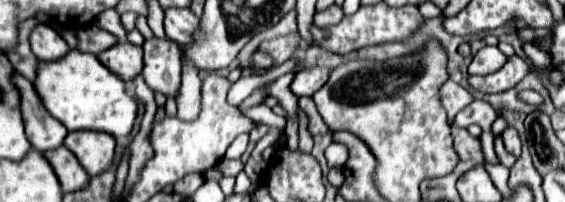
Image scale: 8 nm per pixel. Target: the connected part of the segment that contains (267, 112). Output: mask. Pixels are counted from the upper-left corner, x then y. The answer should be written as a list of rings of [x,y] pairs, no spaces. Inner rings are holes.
[[[265,104],[250,107],[245,110],[241,110],[241,112],[243,115],[251,118],[255,122],[261,122],[268,126],[274,125],[277,127],[277,129],[279,129],[279,133],[281,133],[281,137],[279,137],[279,141],[277,141],[277,145],[275,145],[275,147],[285,145],[285,141],[287,141],[287,137],[285,137],[285,123],[287,123],[285,117],[276,115]]]

